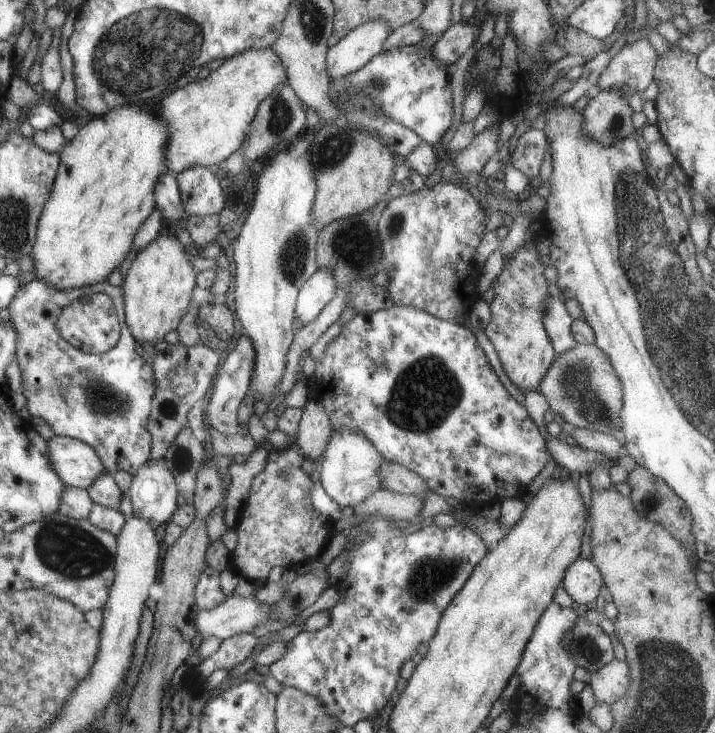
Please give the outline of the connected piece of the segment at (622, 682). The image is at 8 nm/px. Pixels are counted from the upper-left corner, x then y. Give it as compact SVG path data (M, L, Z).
M611 660L594 673L590 673L590 686L597 702L611 706L628 689L630 678L625 661Z

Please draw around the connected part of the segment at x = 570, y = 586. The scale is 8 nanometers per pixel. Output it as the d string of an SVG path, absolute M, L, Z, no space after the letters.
M577 557L565 569L560 588L577 604L593 604L602 582L601 573L593 562Z

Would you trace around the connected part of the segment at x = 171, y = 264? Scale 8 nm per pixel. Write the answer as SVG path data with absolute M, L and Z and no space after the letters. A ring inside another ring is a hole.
M158 234L150 240L139 252L133 254L124 266L124 280L121 282L124 304L124 321L136 342L161 341L172 330L176 330L185 311L191 306L191 289L194 287L196 274L189 262L187 247L183 247L173 235Z

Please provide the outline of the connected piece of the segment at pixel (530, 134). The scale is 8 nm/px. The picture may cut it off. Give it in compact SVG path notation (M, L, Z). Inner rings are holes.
M529 129L517 138L510 154L510 163L529 180L538 176L543 156L548 152L548 140L541 129Z

